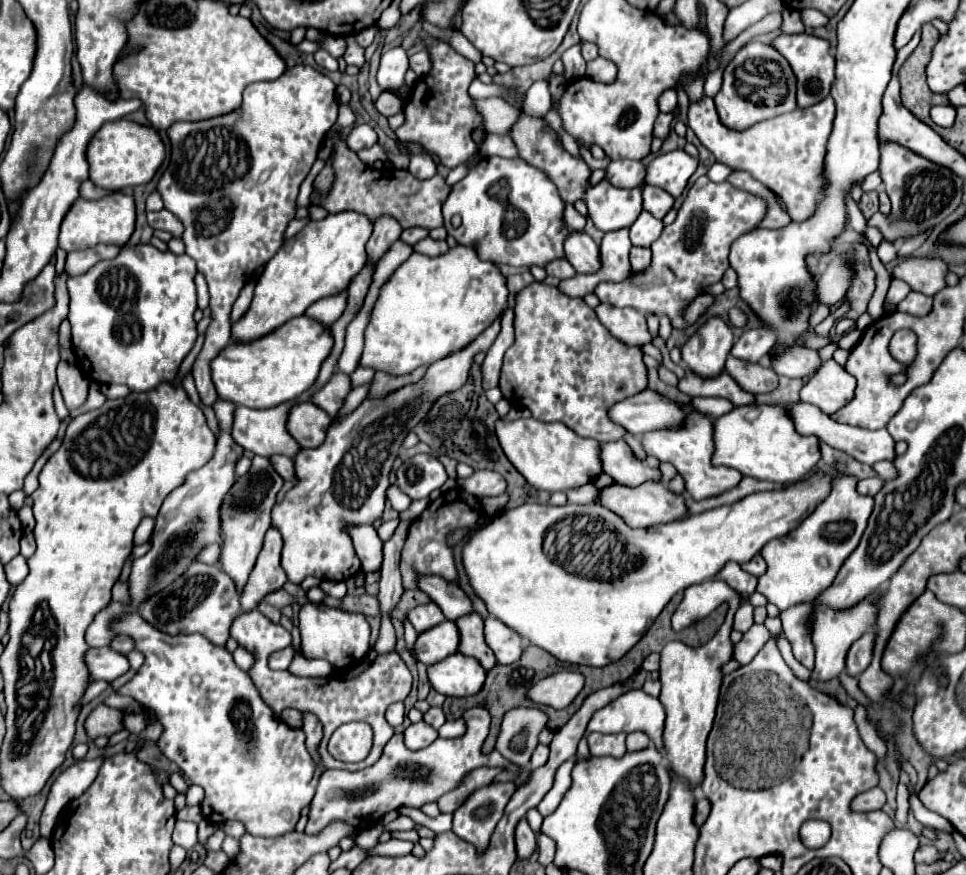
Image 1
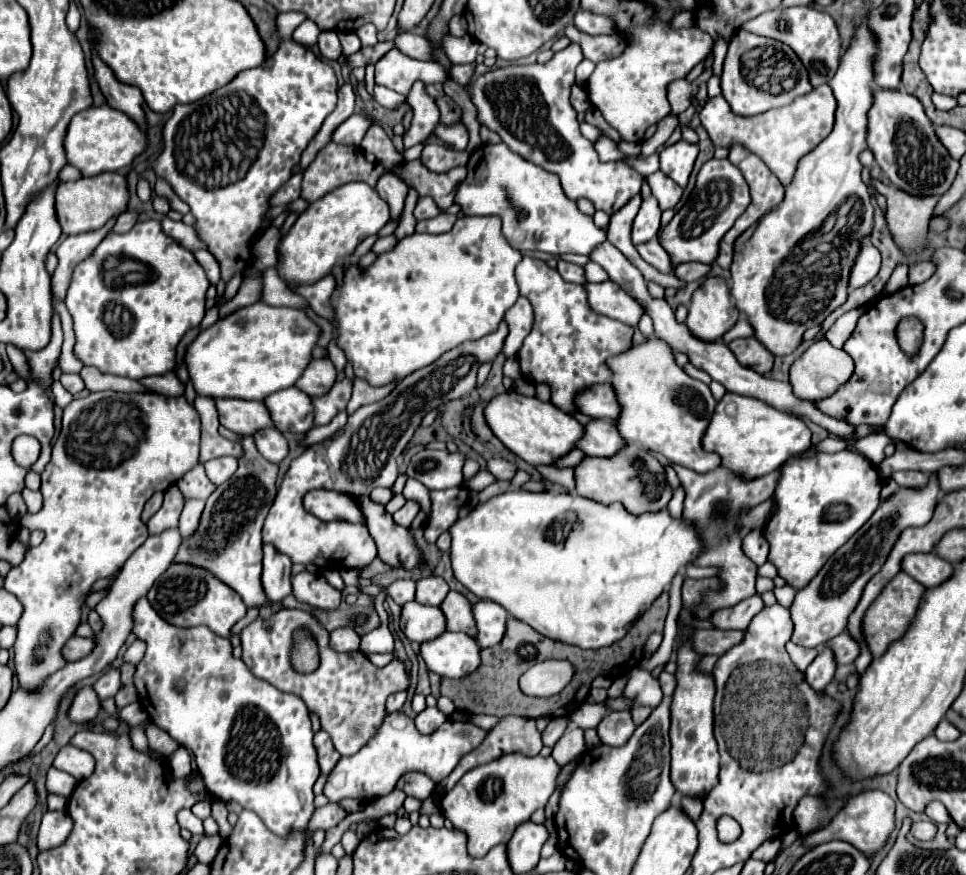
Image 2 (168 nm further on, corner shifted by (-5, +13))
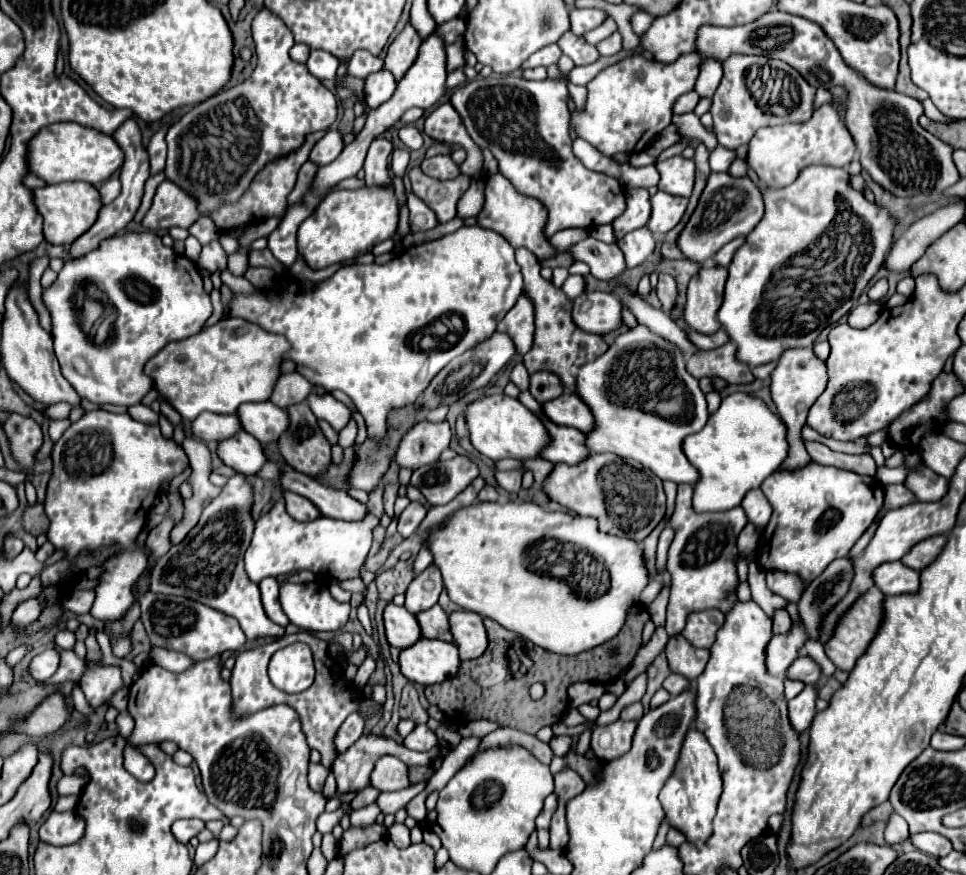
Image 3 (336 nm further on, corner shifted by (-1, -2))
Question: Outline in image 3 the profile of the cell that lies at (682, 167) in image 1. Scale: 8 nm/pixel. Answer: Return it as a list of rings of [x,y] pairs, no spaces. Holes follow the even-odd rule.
[[[672,156],[668,160],[656,162],[660,172],[658,190],[674,194],[674,196],[690,196],[694,186],[694,160],[686,160],[684,156]]]

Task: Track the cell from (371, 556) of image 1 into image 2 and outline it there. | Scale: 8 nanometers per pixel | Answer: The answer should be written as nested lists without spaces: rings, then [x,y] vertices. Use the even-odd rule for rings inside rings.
[[[310,491],[304,497],[304,507],[322,521],[348,521],[366,525],[366,517],[362,517],[362,507],[346,493],[338,491]]]

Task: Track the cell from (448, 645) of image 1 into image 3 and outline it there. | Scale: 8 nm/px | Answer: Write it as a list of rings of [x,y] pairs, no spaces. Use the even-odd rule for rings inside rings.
[[[388,602],[384,608],[384,628],[388,644],[400,650],[412,646],[420,638],[420,628],[414,614],[394,602]]]

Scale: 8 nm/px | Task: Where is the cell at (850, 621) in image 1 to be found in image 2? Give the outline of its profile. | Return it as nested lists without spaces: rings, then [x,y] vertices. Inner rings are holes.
[[[822,647],[820,655],[808,665],[806,669],[806,681],[816,689],[816,691],[824,691],[824,687],[834,679],[836,673],[836,661],[834,661],[834,651],[826,647]]]

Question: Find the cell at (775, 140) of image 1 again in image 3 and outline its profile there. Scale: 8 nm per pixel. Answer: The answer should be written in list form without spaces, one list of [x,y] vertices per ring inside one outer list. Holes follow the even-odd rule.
[[[822,104],[818,110],[814,110],[808,122],[760,128],[750,140],[748,164],[768,188],[784,188],[798,178],[802,168],[810,164],[830,164],[846,168],[854,154],[856,146],[840,112],[832,104]]]

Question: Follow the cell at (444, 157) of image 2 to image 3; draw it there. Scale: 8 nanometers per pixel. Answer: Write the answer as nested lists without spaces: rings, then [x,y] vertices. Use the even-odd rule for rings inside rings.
[[[434,156],[434,158],[424,158],[420,164],[422,172],[430,178],[436,180],[452,180],[460,174],[460,168],[452,162],[450,156]]]

